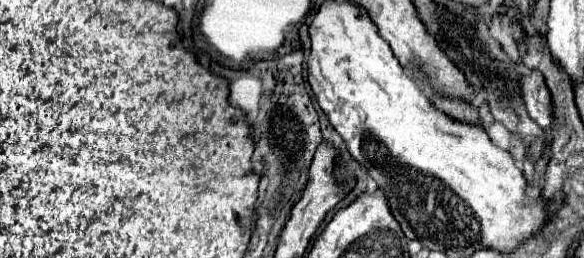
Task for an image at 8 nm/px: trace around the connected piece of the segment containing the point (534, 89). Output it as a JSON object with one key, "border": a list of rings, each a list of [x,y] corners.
{"border":[[[534,70],[530,76],[522,76],[522,94],[526,102],[526,110],[530,118],[544,130],[552,130],[554,112],[552,112],[552,96],[548,86],[544,84],[544,76]]]}

